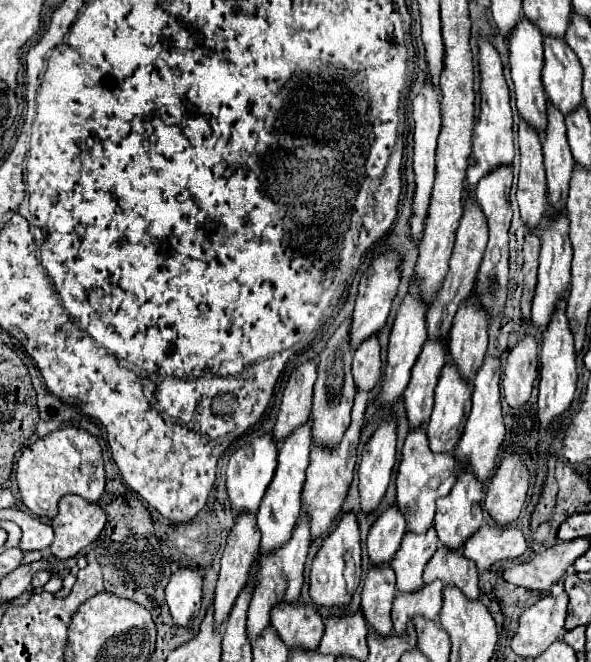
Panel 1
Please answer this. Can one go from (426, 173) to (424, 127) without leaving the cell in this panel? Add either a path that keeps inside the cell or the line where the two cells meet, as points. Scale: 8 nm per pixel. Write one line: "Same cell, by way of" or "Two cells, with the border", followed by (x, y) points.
Same cell, by way of (422, 150)

